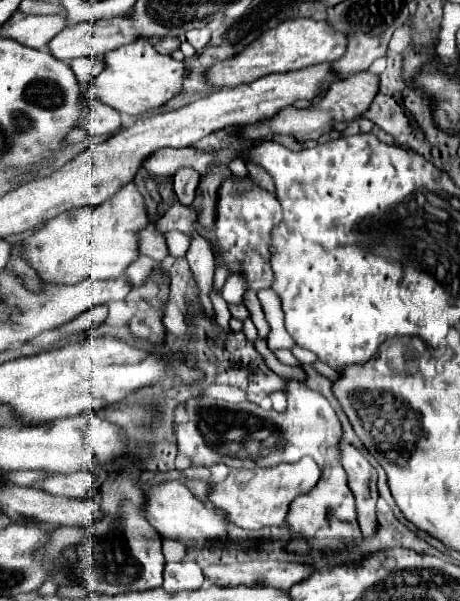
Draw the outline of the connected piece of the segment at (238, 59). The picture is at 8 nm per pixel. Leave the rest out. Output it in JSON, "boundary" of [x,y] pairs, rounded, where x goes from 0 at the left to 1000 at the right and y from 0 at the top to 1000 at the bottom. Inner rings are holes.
{"boundary":[[[637,32],[620,35],[598,48],[576,52],[559,68],[533,78],[524,88],[507,92],[493,101],[472,101],[441,118],[441,135],[463,145],[511,145],[580,121],[628,121],[663,111],[680,111],[693,105],[724,105],[750,88],[750,62],[728,48],[715,48],[707,35],[685,32]]]}

